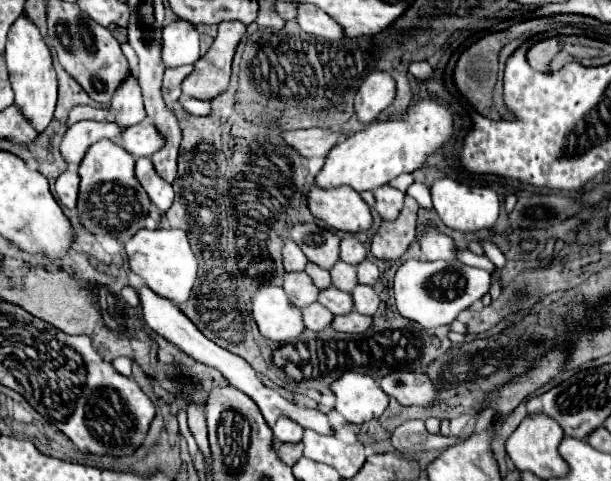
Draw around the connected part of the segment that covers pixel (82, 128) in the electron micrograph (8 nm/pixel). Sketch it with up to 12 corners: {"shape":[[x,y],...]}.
{"shape":[[78,121],[62,137],[60,153],[78,165],[102,137],[118,135],[116,123]]}

